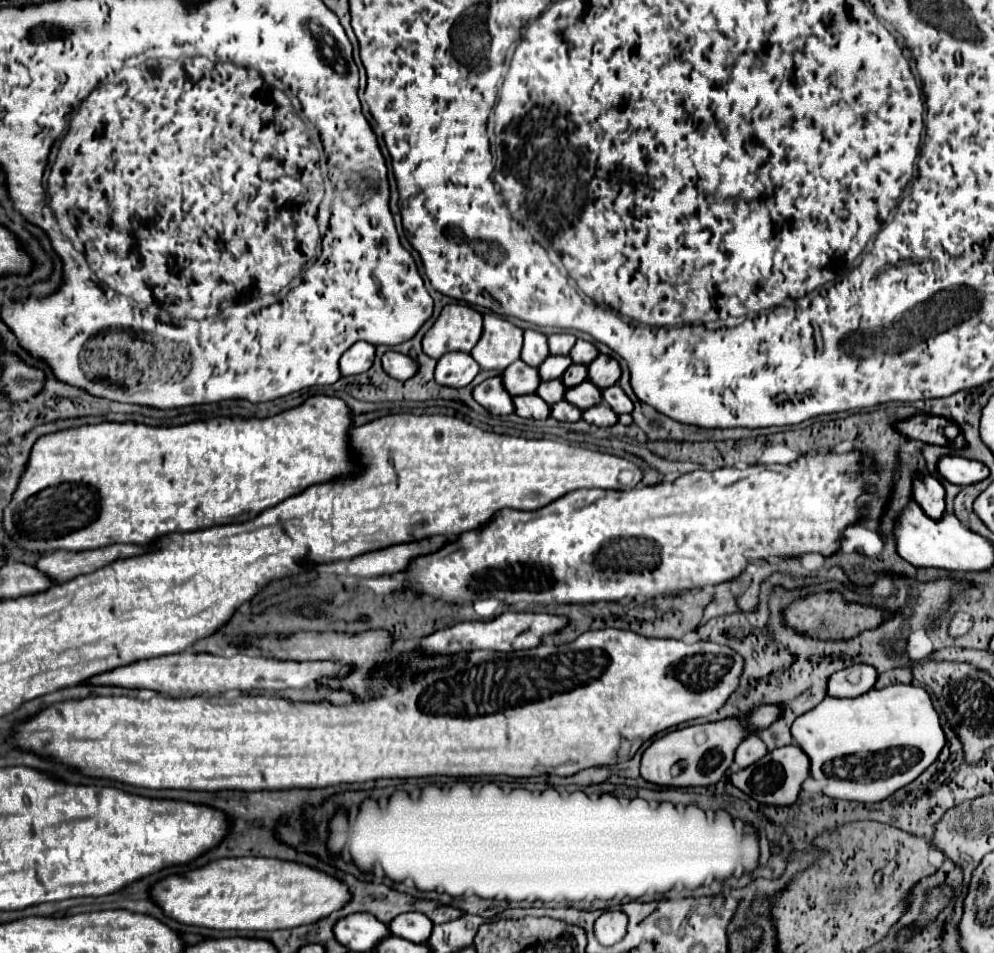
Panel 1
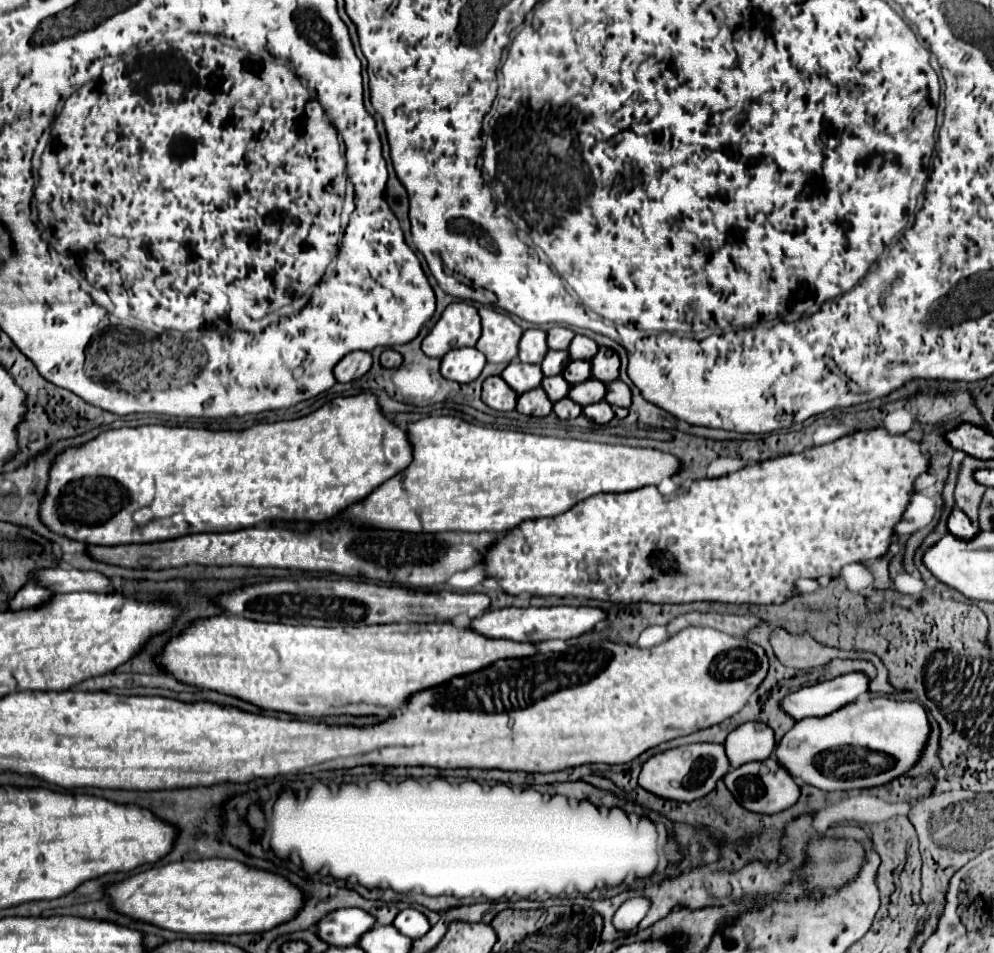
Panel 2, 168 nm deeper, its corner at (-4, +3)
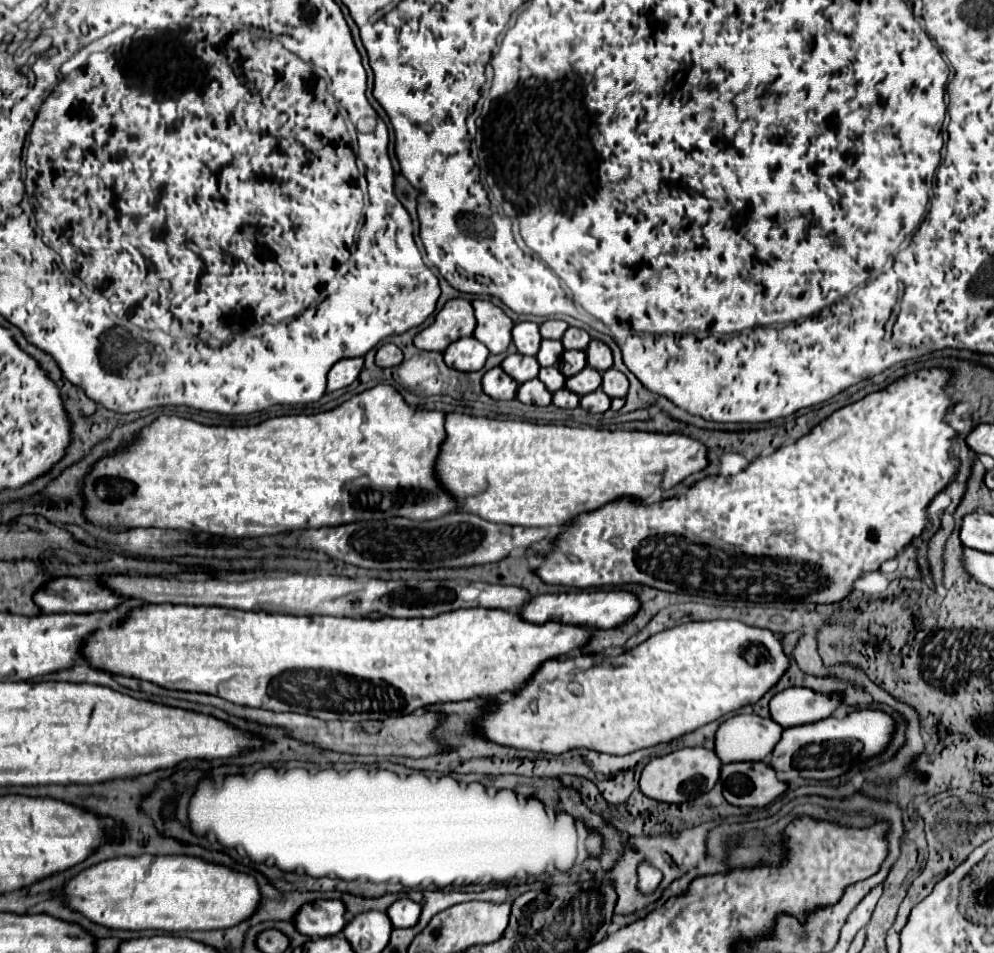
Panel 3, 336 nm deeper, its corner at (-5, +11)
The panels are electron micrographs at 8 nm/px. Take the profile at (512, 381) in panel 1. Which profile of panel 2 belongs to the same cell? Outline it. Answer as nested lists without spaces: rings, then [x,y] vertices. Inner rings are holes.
[[[512,362],[506,366],[506,370],[502,372],[502,378],[506,380],[506,384],[516,392],[516,394],[524,394],[536,386],[540,386],[544,374],[540,370],[540,366],[532,366],[532,364],[522,364],[522,362]]]

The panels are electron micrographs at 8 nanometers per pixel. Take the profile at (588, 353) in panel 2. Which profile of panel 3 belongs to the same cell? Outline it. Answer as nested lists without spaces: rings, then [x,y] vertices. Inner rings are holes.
[[[567,328],[565,336],[561,338],[561,344],[565,350],[585,350],[585,346],[589,344],[589,334],[581,328]]]

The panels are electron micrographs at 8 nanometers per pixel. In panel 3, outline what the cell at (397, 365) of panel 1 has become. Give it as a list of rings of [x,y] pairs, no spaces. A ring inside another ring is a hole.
[[[383,344],[379,346],[377,354],[375,354],[375,364],[381,368],[391,368],[391,366],[399,366],[403,362],[403,352],[395,346],[395,344]]]

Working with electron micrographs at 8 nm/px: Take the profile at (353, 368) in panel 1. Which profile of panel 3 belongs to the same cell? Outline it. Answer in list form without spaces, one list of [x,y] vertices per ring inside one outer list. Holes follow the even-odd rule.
[[[345,358],[337,362],[337,366],[329,370],[327,392],[335,392],[335,390],[349,386],[359,376],[361,368],[363,368],[363,358]]]

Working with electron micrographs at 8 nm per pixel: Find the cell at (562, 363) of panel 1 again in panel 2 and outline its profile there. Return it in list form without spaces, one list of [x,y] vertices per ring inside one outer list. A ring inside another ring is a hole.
[[[550,350],[544,358],[544,362],[540,364],[544,376],[556,376],[556,374],[562,374],[564,366],[568,366],[570,362],[570,354],[566,350],[560,350],[560,352],[554,352]]]

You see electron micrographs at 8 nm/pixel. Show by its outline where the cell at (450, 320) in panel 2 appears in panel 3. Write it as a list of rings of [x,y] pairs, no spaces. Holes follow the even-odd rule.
[[[455,298],[441,308],[433,324],[423,328],[413,338],[413,344],[419,350],[443,352],[453,340],[471,336],[473,330],[475,330],[475,314],[471,302],[465,298]]]

